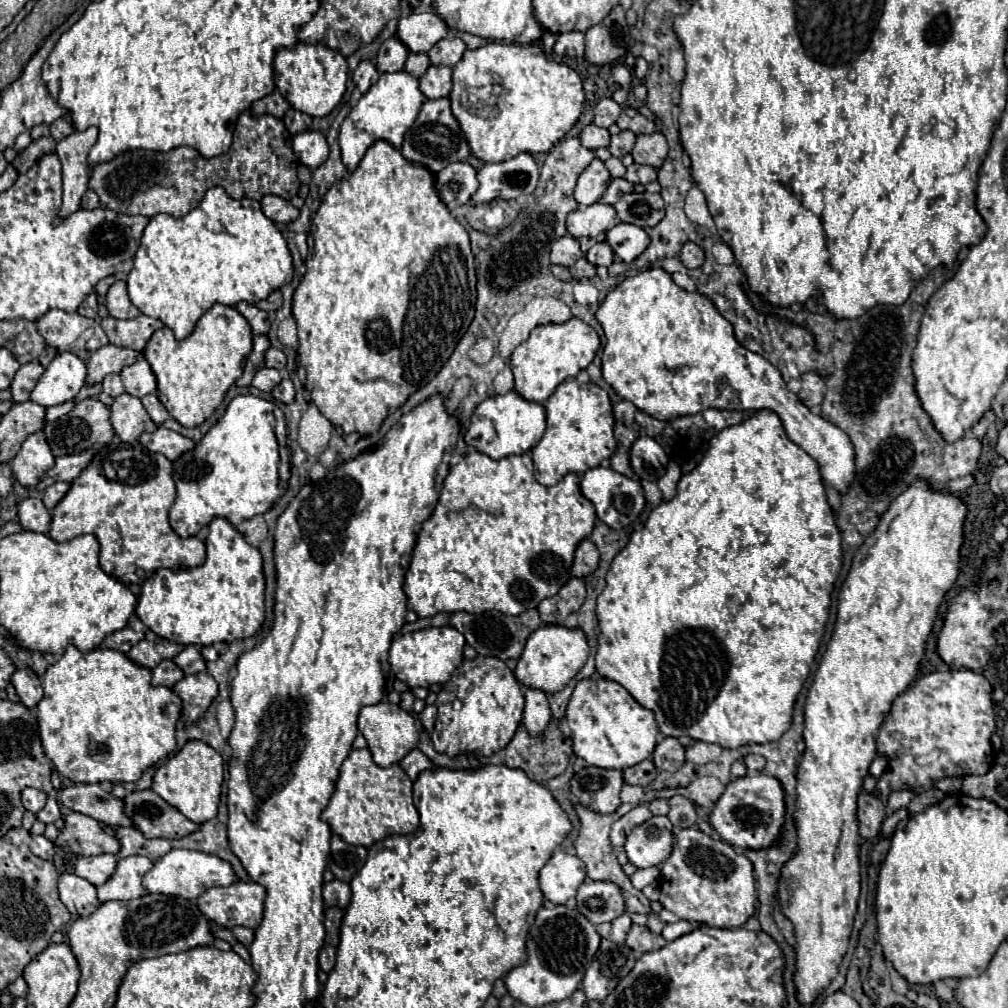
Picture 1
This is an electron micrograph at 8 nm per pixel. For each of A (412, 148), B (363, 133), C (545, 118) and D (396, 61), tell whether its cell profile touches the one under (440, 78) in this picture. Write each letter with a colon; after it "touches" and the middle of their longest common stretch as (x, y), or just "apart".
A: touches (436, 98)
B: touches (420, 89)
C: touches (451, 82)
D: apart

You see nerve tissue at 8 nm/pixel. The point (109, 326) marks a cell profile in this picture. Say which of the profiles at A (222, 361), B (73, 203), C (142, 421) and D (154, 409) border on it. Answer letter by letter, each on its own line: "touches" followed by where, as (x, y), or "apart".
A: touches (150, 337)
B: apart
C: apart
D: apart

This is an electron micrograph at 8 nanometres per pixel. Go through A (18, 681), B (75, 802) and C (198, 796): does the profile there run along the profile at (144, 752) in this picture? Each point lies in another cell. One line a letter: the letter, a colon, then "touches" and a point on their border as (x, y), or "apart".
A: touches (42, 690)
B: touches (86, 783)
C: touches (167, 758)

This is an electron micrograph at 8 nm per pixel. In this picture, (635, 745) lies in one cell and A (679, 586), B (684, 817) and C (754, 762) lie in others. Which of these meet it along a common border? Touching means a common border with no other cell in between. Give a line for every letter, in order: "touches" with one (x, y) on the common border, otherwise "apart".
A: touches (632, 698)
B: apart
C: apart

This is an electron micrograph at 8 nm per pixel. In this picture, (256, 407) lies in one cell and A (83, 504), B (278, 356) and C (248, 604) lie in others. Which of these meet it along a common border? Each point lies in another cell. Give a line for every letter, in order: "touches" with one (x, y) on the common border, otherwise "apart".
A: touches (172, 505)
B: apart
C: touches (222, 518)

